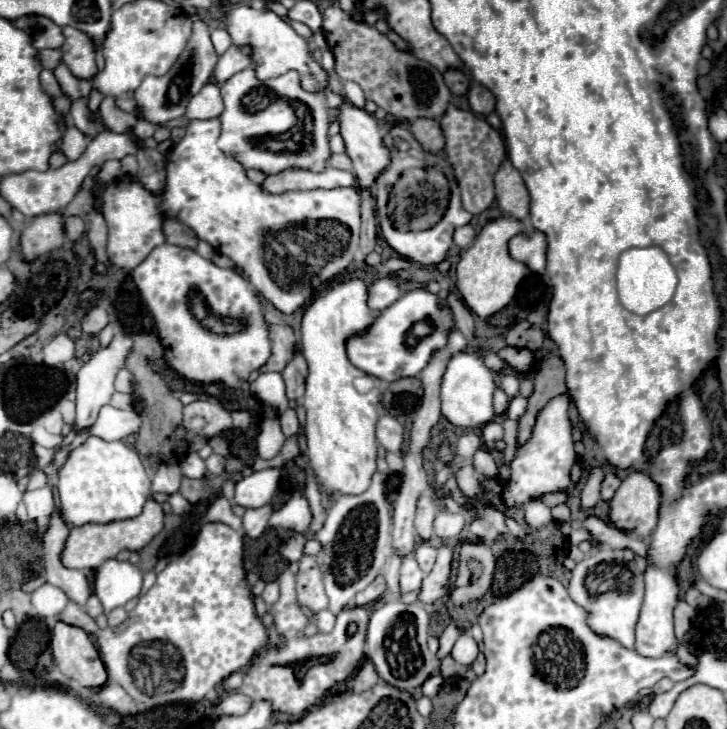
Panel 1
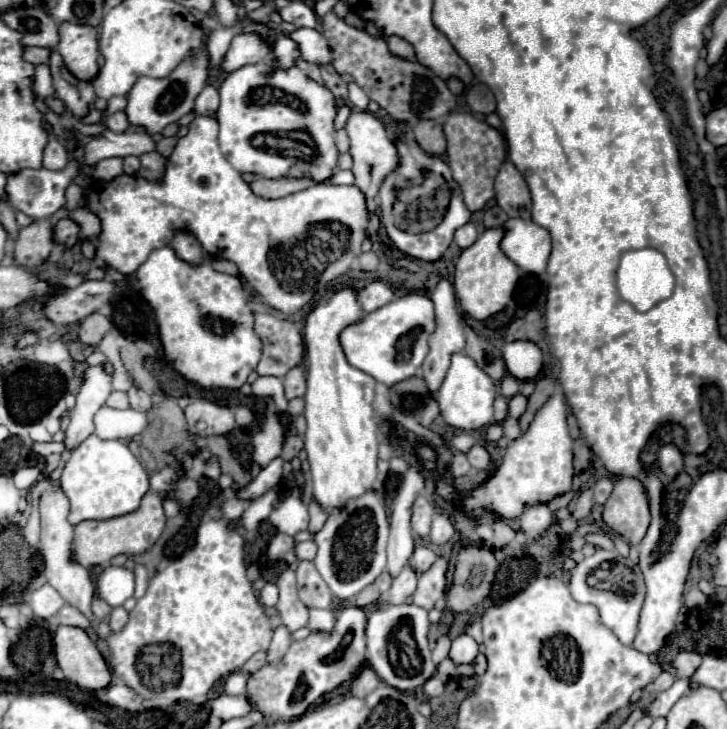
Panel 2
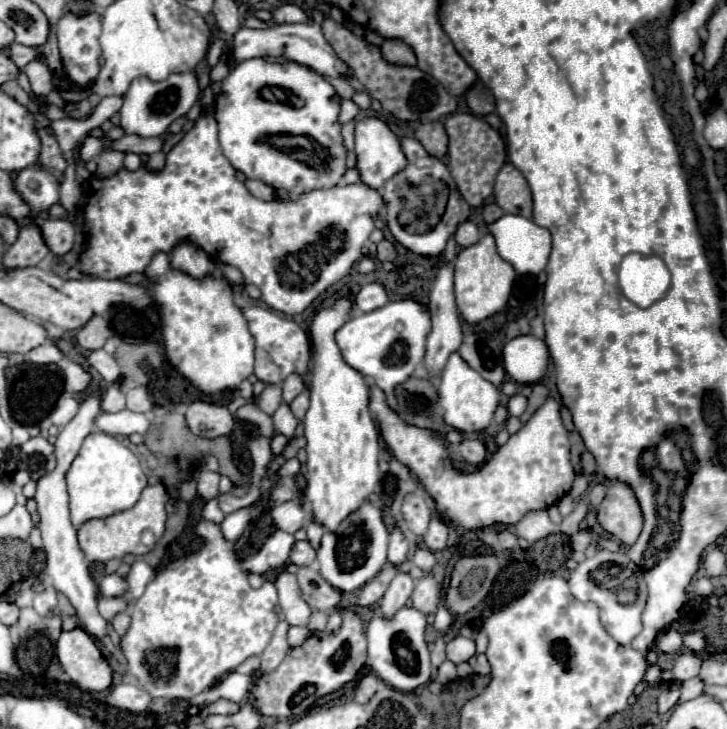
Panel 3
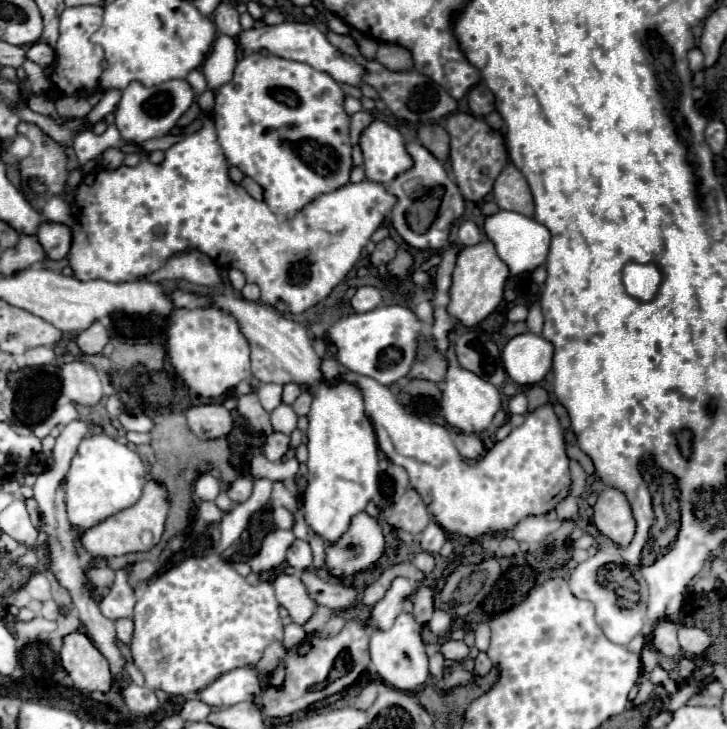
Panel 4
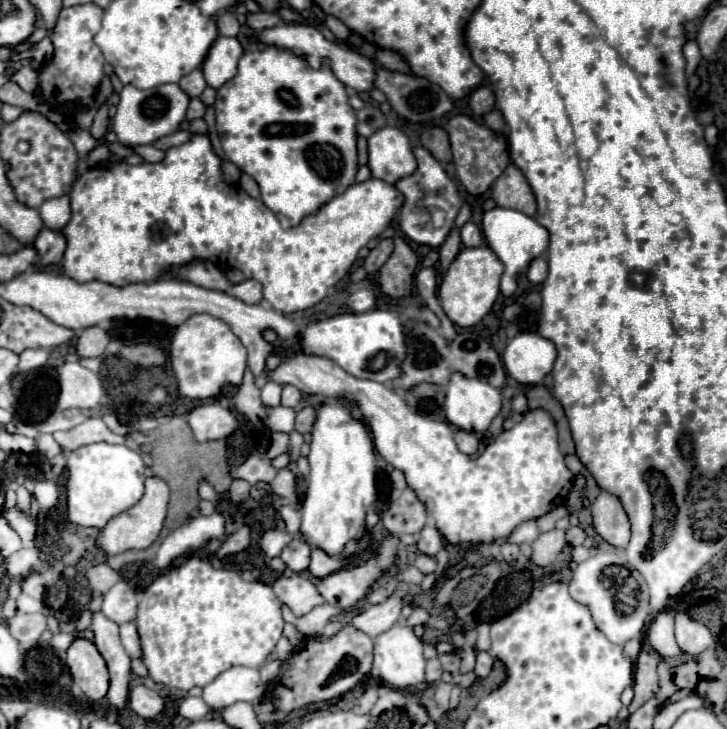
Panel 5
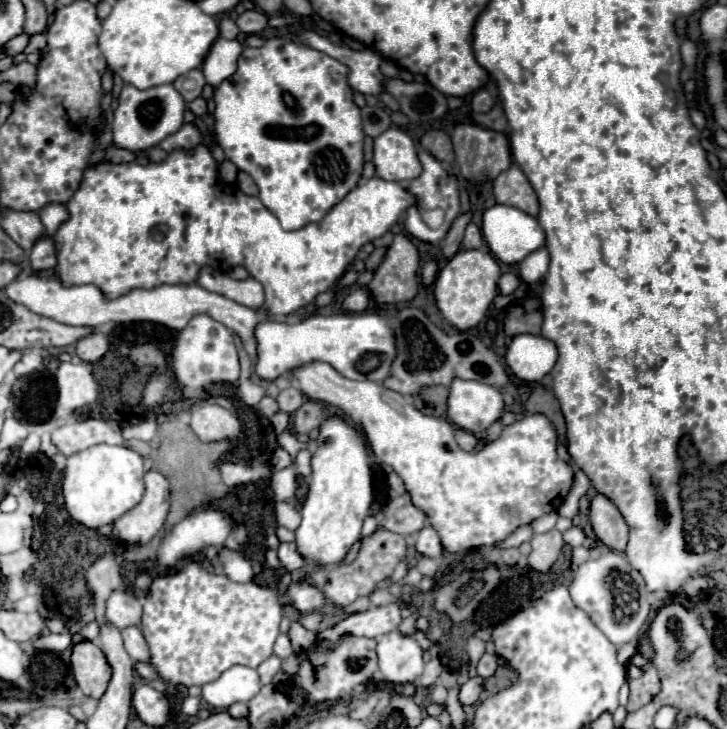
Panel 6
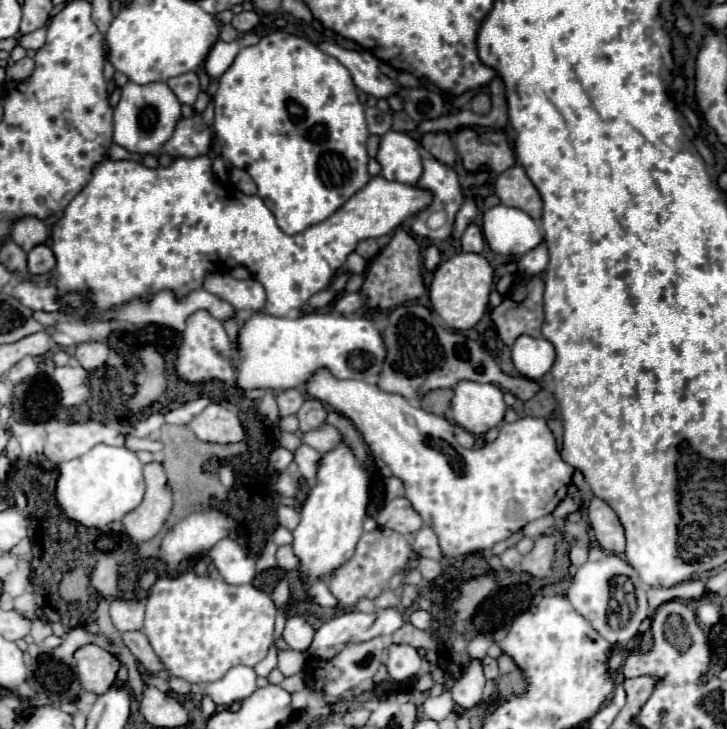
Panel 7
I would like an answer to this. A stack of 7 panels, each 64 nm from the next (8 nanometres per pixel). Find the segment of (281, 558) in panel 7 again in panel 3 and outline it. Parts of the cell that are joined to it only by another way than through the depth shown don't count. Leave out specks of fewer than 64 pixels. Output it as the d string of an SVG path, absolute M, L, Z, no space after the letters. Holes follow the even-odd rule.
M294 542L292 546L292 552L290 552L290 560L296 564L296 566L306 566L306 564L312 564L316 560L316 550L312 548L310 542Z

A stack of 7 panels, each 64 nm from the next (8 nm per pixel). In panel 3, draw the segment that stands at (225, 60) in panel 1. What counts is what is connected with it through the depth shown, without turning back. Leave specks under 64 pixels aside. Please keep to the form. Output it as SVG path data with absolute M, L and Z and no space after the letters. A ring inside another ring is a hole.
M312 22L312 24L274 24L268 30L240 28L232 36L230 60L234 64L240 64L240 62L252 60L252 58L288 58L288 60L294 60L298 64L310 66L316 72L326 74L326 76L350 74L350 68L344 62L338 60L338 56L334 54L332 46L324 38L324 34L320 30L320 24L316 24L316 22Z

